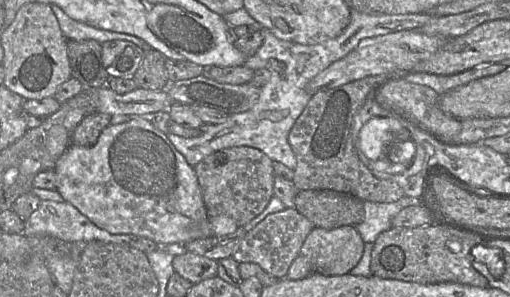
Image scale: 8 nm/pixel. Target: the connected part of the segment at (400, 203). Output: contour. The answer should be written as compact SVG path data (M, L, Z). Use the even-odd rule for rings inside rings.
M404 196L393 203L376 203L364 201L364 219L356 227L364 244L364 252L361 260L350 274L354 276L370 276L371 252L373 243L384 231L392 227L392 219L404 208L416 205L417 198Z

